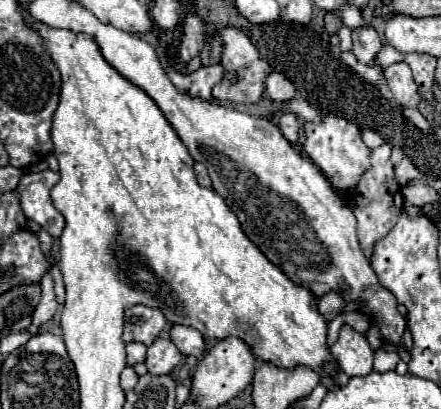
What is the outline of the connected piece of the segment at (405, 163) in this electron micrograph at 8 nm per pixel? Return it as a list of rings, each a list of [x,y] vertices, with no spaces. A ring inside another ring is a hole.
[[[404,157],[402,163],[394,167],[394,171],[396,171],[396,181],[398,181],[400,187],[404,187],[406,183],[410,183],[412,179],[424,179],[424,175],[410,163],[408,157]]]

